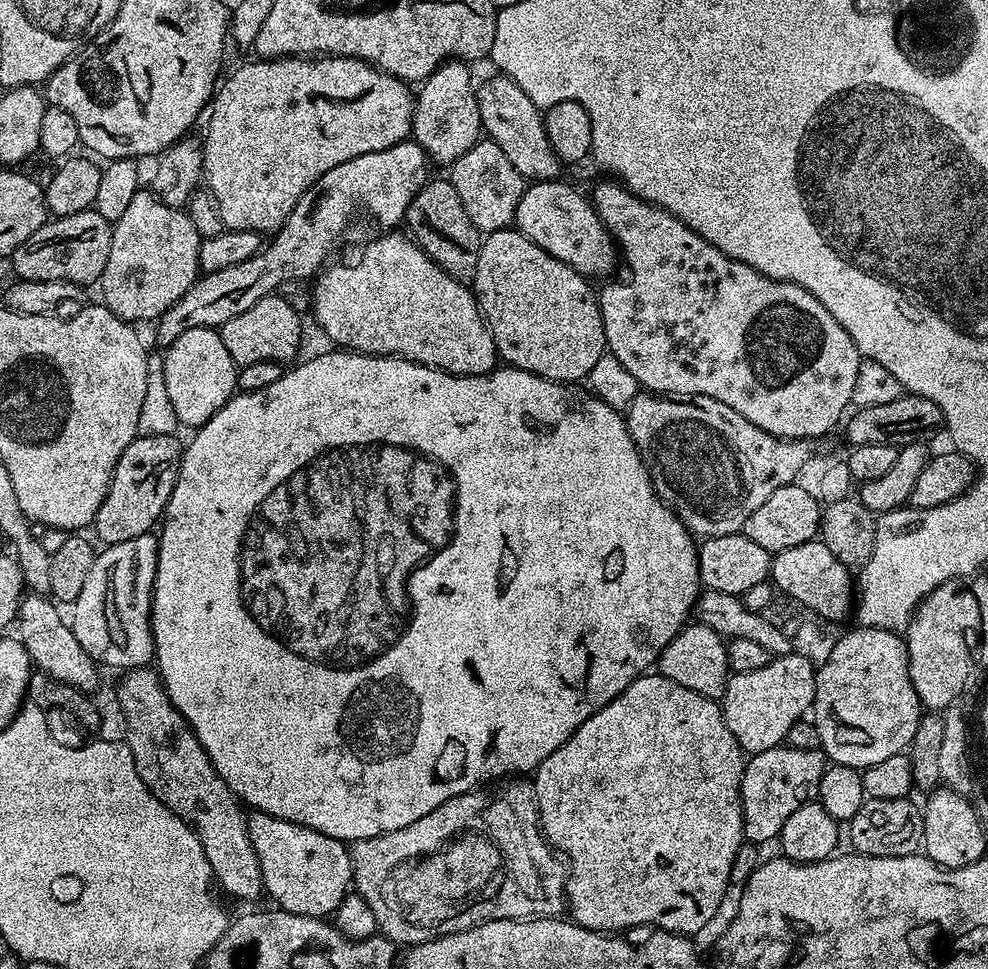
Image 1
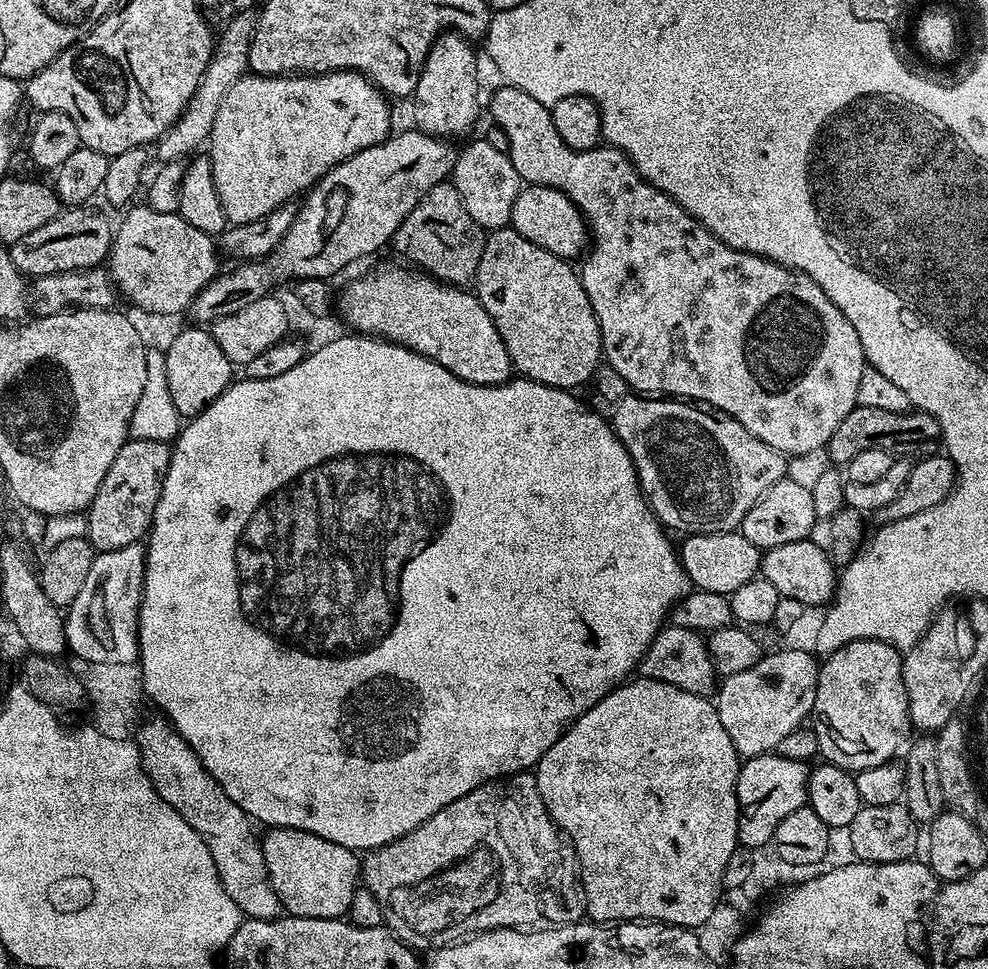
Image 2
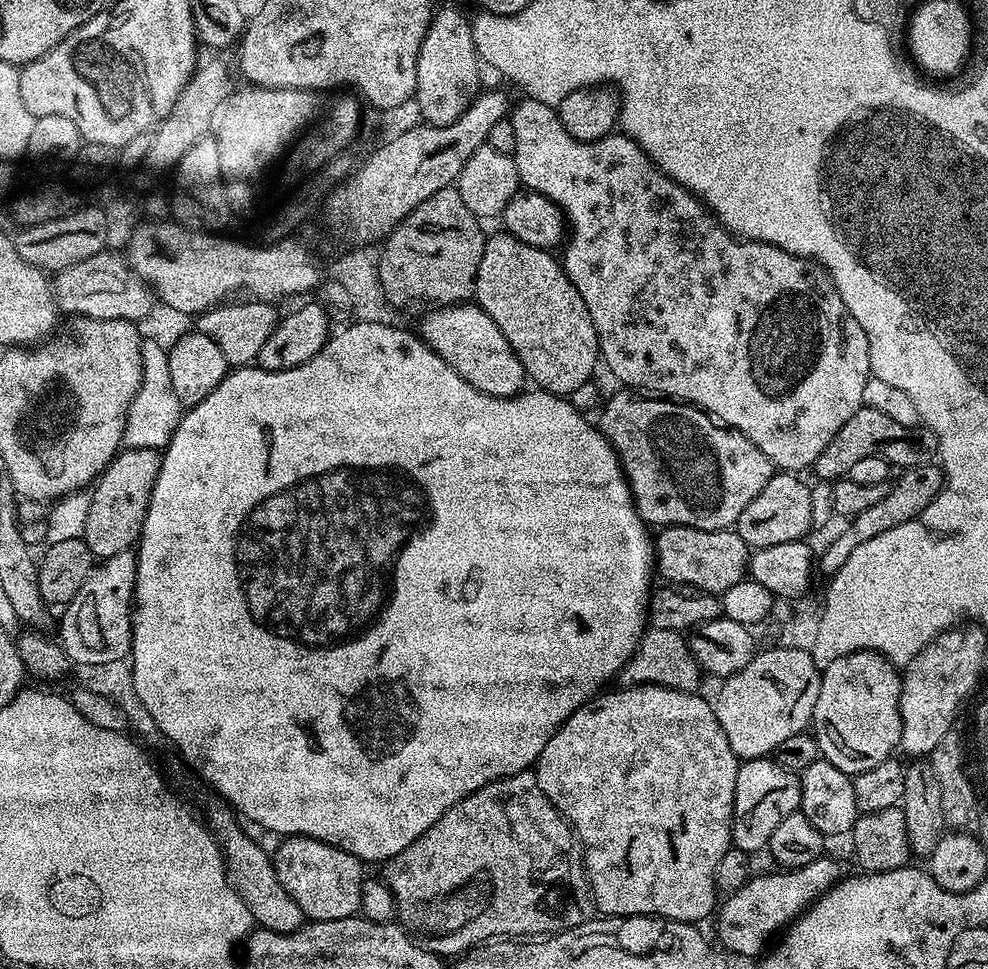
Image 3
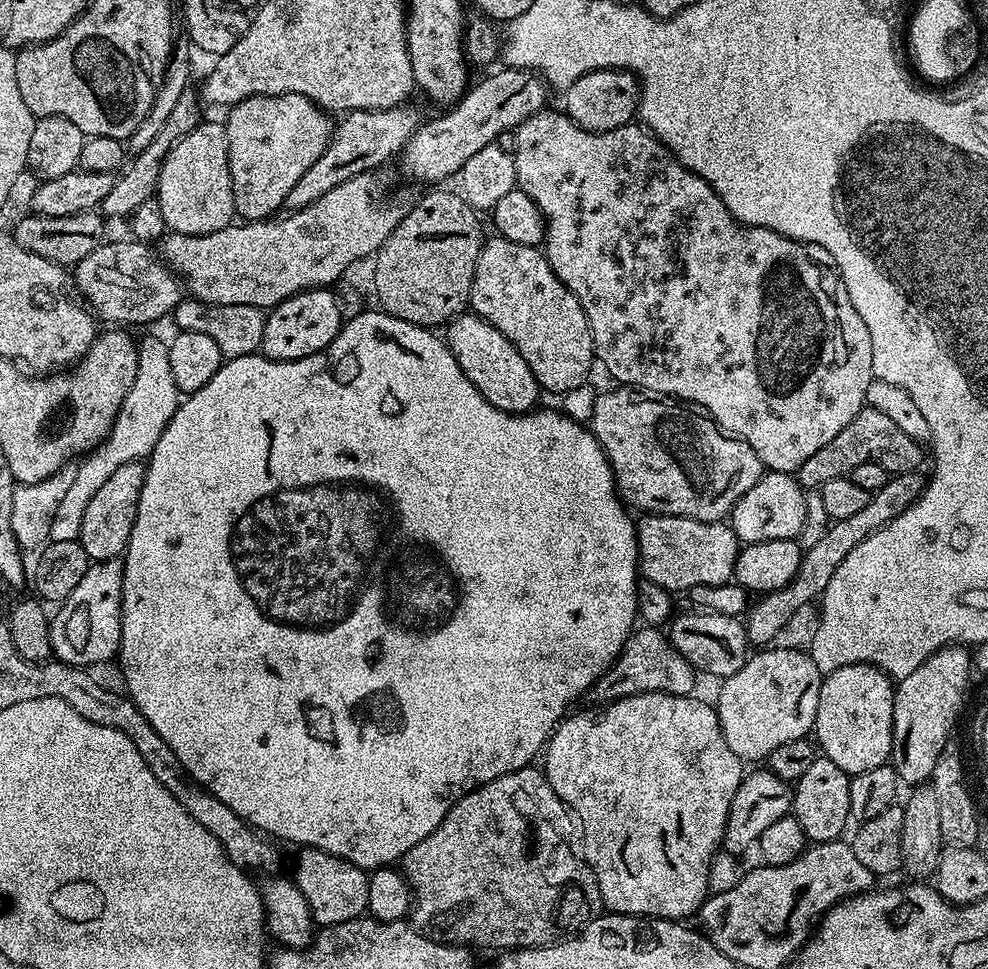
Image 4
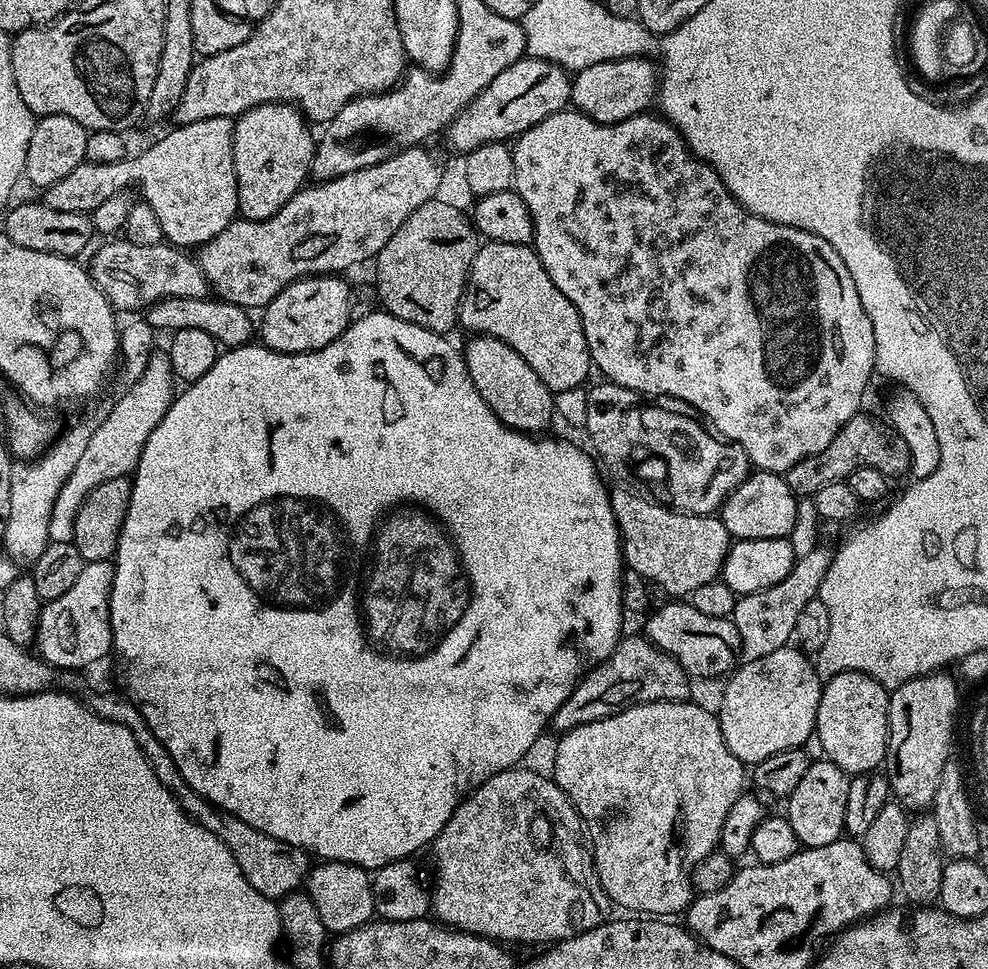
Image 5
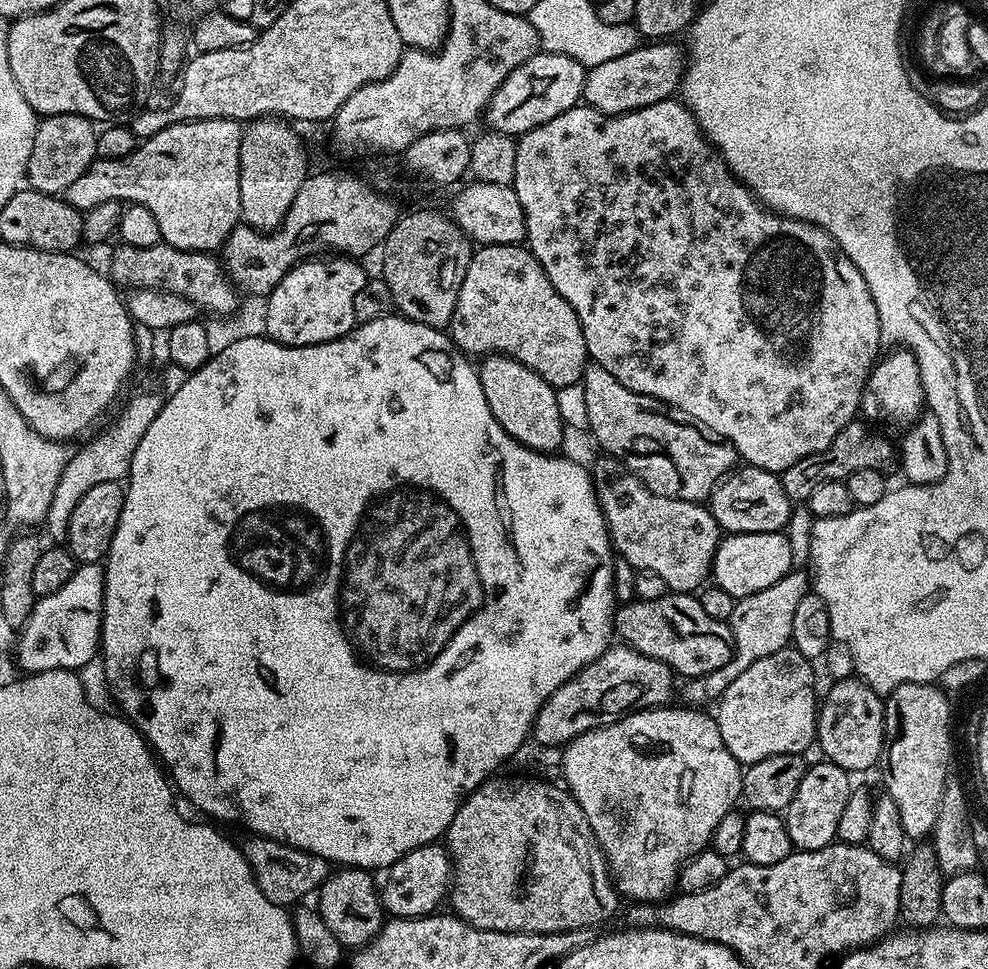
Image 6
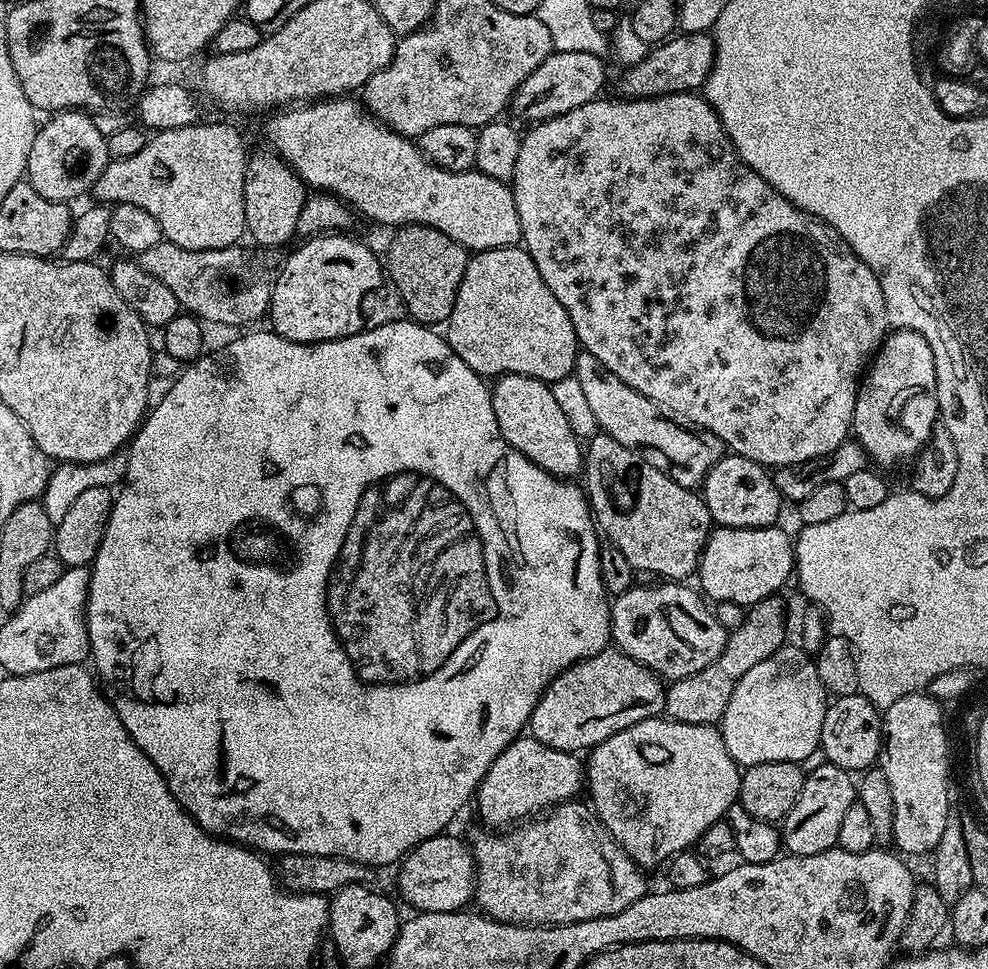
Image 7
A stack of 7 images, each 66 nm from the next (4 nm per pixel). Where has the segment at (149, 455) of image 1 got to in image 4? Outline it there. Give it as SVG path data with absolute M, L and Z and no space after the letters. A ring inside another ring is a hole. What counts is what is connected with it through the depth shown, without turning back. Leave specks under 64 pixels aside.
M143 463L118 466L110 478L90 498L86 510L82 514L82 530L80 531L80 545L86 550L89 561L115 560L123 557L124 550L130 542L130 530L134 530L134 518L138 514L138 498L142 494L144 485Z

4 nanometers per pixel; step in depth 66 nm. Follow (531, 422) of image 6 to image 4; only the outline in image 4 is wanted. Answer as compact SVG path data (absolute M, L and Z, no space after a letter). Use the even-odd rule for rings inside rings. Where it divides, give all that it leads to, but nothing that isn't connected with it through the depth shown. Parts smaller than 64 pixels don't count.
M461 314L446 325L446 343L454 354L462 374L470 378L473 386L498 410L523 414L537 407L536 399L542 396L539 382L534 378L526 358L518 354L515 346L490 322L475 314Z

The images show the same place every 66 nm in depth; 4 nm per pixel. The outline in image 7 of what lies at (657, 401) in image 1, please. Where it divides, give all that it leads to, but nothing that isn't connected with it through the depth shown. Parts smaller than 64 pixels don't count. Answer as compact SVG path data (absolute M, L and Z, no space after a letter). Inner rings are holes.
M583 350L576 353L576 371L574 373L582 385L582 391L596 419L596 427L601 433L614 442L622 442L632 452L646 461L650 466L662 470L678 486L699 489L703 485L708 471L726 454L724 443L705 428L681 420L674 410L666 410L666 406L658 406L650 398L638 394L638 390L630 390L626 382L614 378L594 354Z

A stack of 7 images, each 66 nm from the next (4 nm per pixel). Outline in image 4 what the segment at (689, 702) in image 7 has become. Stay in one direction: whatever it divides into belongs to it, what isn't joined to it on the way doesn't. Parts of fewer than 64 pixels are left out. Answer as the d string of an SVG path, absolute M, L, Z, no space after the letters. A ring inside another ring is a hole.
M919 471L898 472L889 475L886 486L882 486L877 492L871 493L863 510L856 511L851 518L842 518L829 523L828 528L814 546L803 549L800 565L794 574L794 578L782 590L765 592L759 597L760 600L751 605L746 613L746 631L748 634L748 643L752 646L768 646L776 639L776 635L786 626L786 621L793 616L794 610L799 610L801 606L819 601L824 595L826 586L830 578L834 578L834 570L842 566L842 558L858 546L858 542L866 542L870 534L882 530L902 510L909 508L913 502L924 493L925 477L920 477Z

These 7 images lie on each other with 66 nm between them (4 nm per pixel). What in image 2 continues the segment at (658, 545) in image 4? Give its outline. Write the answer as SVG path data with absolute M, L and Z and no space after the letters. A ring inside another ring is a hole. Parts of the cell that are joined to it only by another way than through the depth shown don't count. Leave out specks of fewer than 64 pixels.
M739 530L735 532L697 532L683 537L684 545L679 545L678 559L684 565L693 589L701 588L728 596L738 586L750 582L760 570L762 549L754 546Z

